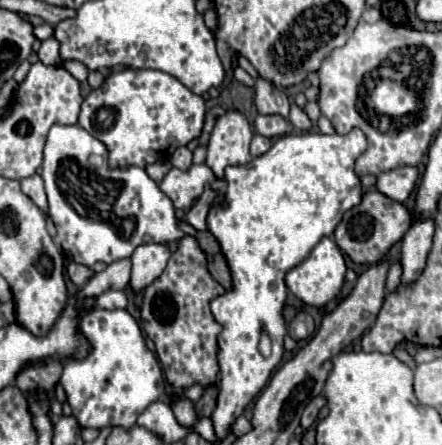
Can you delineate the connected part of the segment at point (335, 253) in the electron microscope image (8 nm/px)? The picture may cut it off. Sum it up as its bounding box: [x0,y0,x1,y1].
[286,238,346,306]

